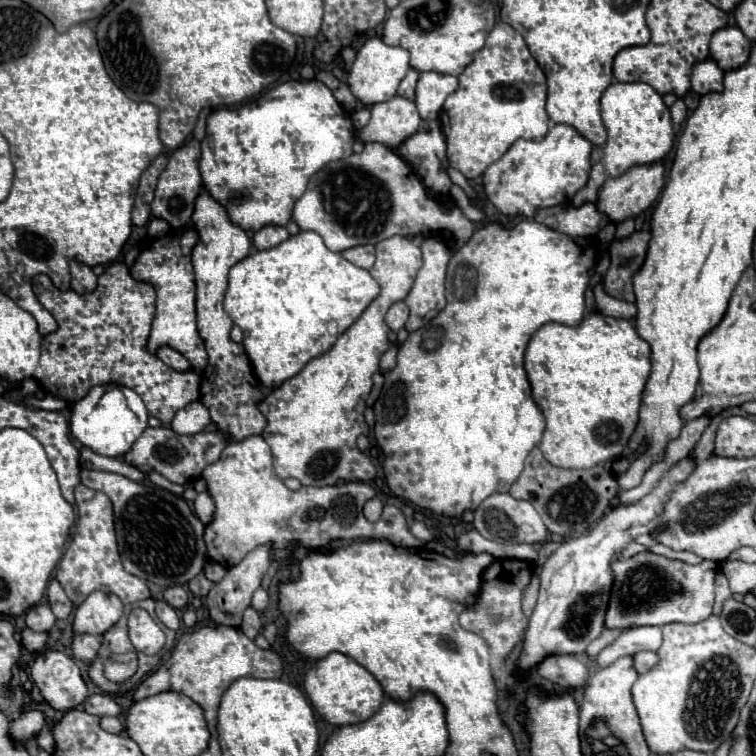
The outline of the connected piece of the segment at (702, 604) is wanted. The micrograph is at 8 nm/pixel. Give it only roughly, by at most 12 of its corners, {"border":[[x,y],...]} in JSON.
{"border":[[712,560],[612,562],[606,628],[712,616]]}

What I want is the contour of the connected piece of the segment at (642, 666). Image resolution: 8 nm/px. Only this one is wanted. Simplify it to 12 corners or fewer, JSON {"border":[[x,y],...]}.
{"border":[[636,652],[634,668],[638,674],[658,664],[656,652]]}

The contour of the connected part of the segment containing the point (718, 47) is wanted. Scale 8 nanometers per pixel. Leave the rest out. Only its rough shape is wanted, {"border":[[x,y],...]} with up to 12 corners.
{"border":[[738,26],[714,32],[710,58],[722,70],[748,60],[752,42]]}

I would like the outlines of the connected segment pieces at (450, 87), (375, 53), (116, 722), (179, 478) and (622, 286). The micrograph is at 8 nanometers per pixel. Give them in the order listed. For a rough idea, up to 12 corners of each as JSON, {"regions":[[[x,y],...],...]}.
{"regions":[[[422,72],[416,108],[422,120],[438,118],[458,78]],[[372,36],[348,86],[370,106],[390,100],[410,68],[404,48]],[[104,716],[102,728],[106,732],[120,734],[124,724],[120,718]],[[146,428],[126,464],[188,484],[216,462],[230,436]],[[650,232],[610,246],[606,294],[634,302],[632,276],[642,268]]]}

